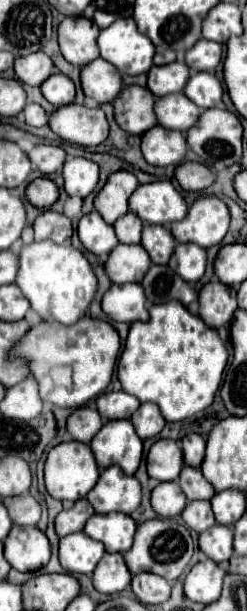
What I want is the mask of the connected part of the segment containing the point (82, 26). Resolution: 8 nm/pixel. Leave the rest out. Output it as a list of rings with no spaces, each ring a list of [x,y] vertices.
[[[85,16],[63,18],[57,34],[61,54],[69,64],[87,66],[89,62],[99,58],[99,48],[95,42],[99,36],[99,26],[95,26],[93,20]]]

